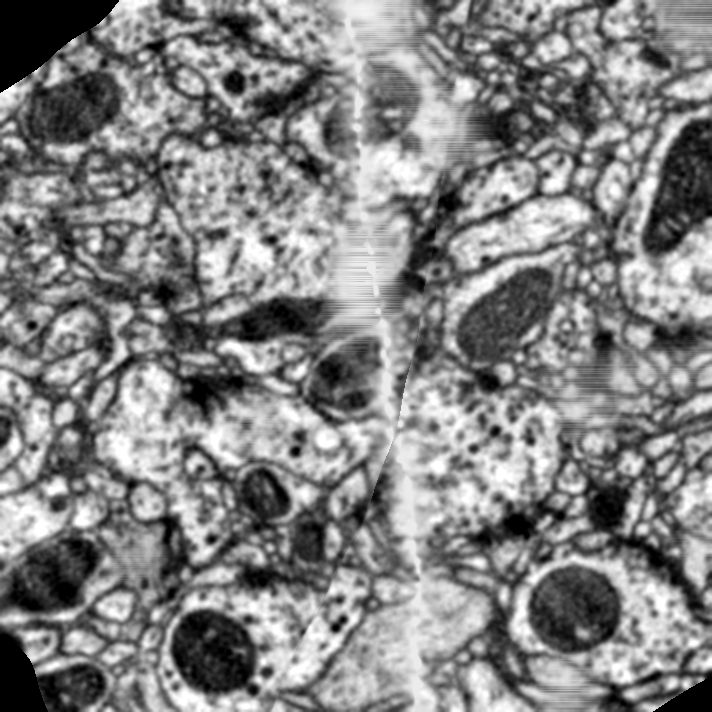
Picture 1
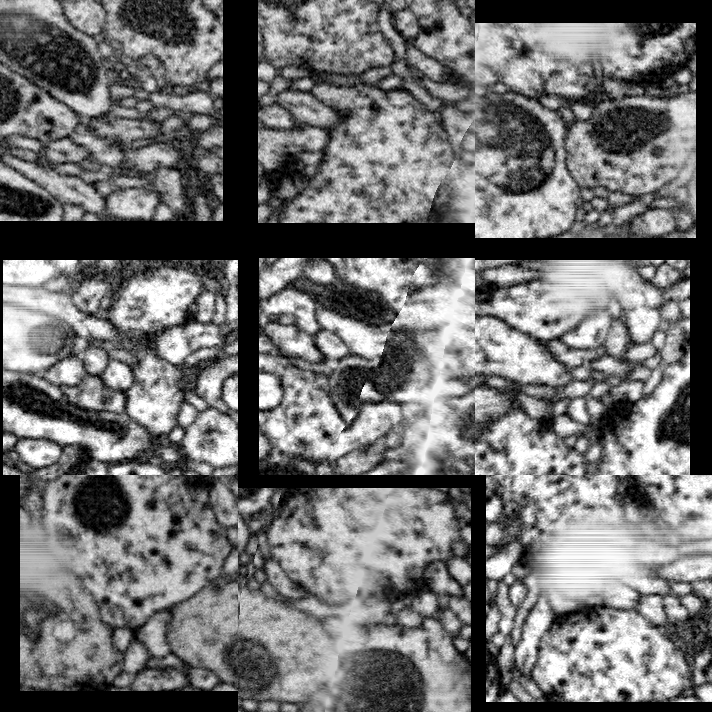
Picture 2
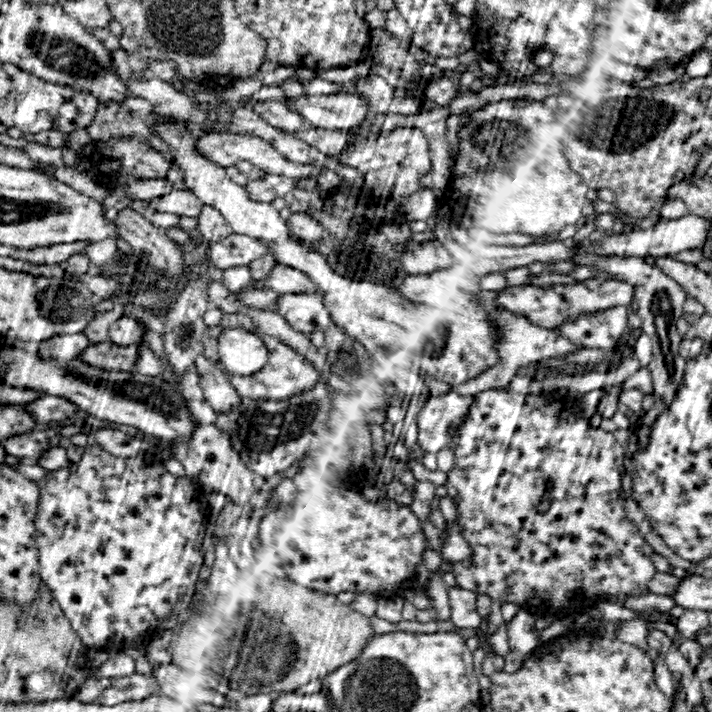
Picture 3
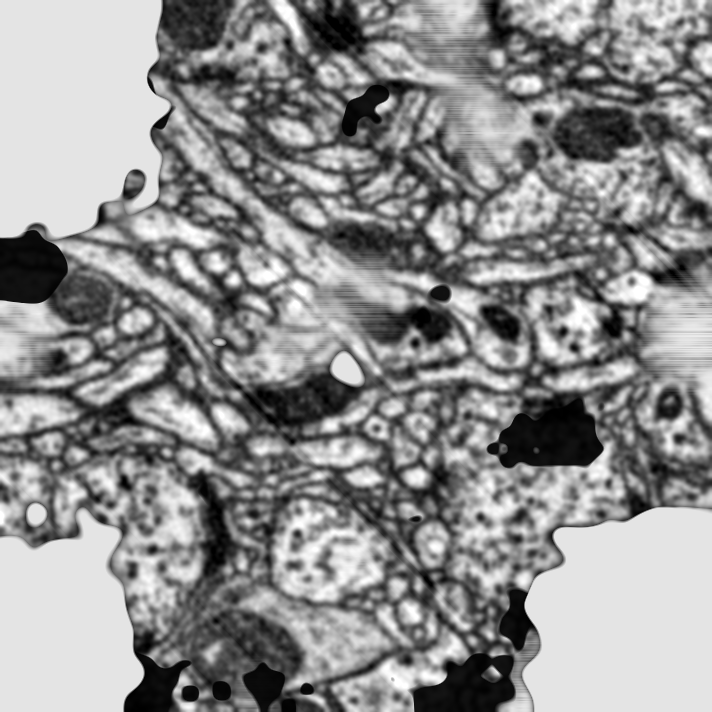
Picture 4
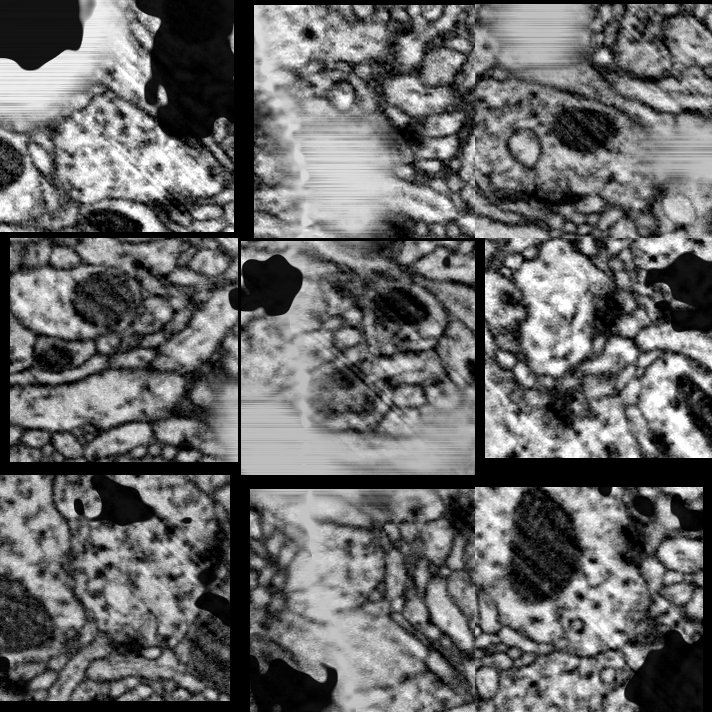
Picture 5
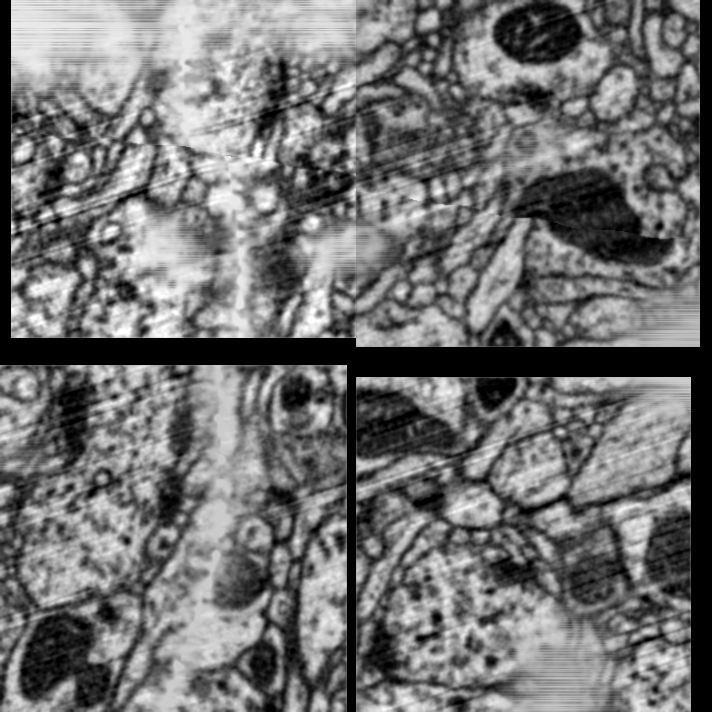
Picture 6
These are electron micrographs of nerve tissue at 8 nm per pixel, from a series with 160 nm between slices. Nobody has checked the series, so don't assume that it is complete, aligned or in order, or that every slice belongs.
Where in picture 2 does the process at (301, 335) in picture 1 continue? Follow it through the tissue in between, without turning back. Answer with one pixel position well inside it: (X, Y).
(288, 301)

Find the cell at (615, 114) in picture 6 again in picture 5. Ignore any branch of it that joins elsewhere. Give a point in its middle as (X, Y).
(683, 554)

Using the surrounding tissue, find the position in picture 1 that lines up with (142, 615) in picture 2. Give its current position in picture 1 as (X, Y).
(317, 689)

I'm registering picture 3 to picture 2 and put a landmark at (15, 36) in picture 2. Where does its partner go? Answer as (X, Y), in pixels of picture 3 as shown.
(32, 37)

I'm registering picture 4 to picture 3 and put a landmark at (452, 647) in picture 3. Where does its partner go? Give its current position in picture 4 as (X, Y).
(447, 655)

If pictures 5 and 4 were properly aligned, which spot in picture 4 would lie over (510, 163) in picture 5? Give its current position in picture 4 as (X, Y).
(511, 168)

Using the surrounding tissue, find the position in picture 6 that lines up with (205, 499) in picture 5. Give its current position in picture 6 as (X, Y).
(442, 554)

